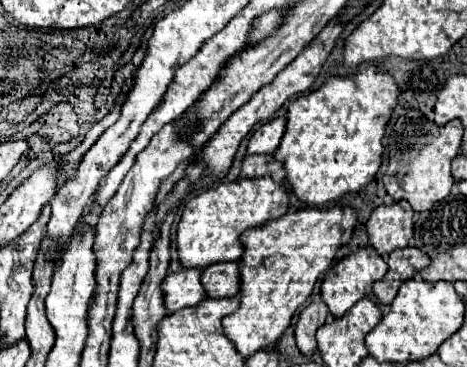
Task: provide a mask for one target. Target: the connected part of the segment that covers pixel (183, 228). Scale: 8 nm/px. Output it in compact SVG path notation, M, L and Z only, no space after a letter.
M271 176L223 182L217 188L209 188L185 202L181 220L177 224L177 254L183 268L205 268L201 284L207 292L207 298L237 296L239 270L235 260L241 258L239 236L249 228L259 228L269 220L277 220L287 212L287 206L289 200L285 188L273 182Z

